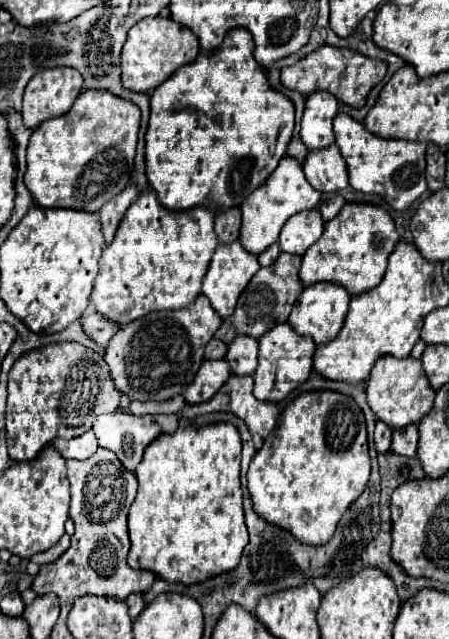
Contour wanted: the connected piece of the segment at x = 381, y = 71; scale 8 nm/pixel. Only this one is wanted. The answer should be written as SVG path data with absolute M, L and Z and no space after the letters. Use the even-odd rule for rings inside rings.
M324 46L316 50L314 54L308 54L294 66L282 68L282 84L290 90L300 92L304 98L318 92L326 90L336 100L352 106L352 108L362 108L366 104L366 98L370 90L386 76L386 62L378 62L372 58L362 58L362 54L354 54L354 50L334 50L332 46Z

